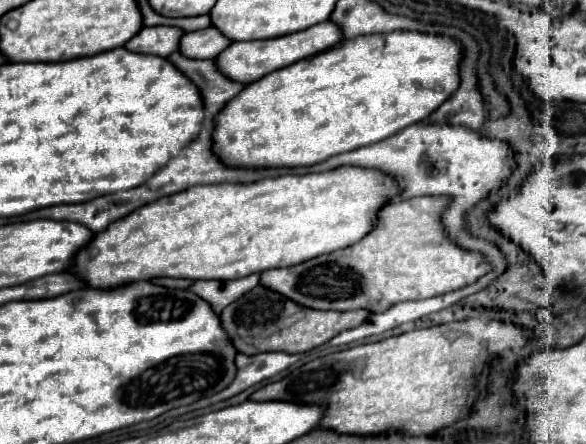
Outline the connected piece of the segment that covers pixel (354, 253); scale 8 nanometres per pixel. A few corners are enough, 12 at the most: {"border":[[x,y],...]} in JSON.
{"border":[[445,197],[377,213],[347,249],[259,285],[319,311],[379,313],[491,267],[445,235]]}

